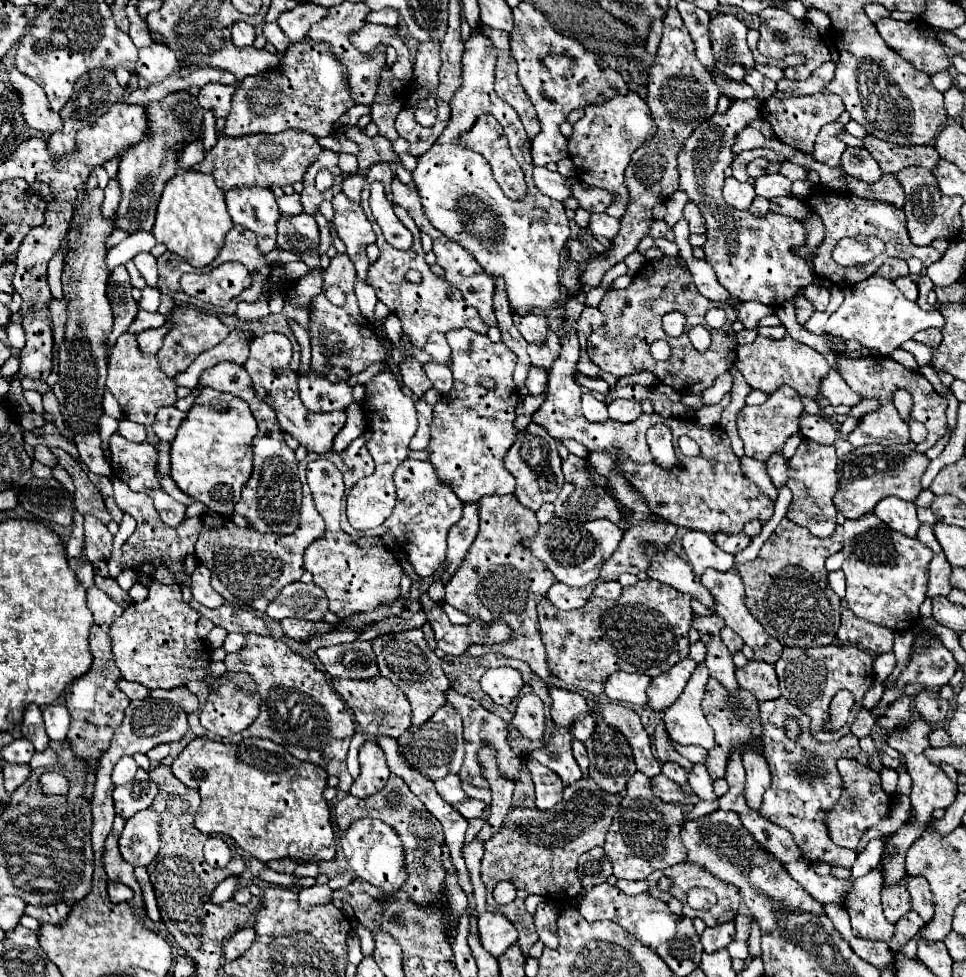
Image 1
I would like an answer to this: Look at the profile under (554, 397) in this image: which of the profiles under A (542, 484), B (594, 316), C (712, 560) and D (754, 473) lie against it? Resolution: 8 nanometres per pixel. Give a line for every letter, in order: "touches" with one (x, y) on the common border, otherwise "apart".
A: touches (545, 430)
B: touches (575, 328)
C: touches (701, 530)
D: touches (753, 483)

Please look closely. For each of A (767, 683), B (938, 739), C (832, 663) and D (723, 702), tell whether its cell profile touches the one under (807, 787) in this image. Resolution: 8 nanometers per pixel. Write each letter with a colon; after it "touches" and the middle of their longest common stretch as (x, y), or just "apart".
A: touches (769, 699)
B: apart
C: touches (791, 702)
D: touches (760, 720)

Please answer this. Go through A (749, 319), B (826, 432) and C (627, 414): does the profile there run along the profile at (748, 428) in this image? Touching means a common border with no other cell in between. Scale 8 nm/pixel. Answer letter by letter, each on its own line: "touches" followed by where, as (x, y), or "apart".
A: apart
B: touches (798, 420)
C: apart

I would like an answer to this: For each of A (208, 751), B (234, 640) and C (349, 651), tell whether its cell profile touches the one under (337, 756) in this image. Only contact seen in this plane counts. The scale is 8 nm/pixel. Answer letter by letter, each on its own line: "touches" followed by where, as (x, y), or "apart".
A: touches (288, 752)
B: touches (241, 647)
C: touches (323, 670)

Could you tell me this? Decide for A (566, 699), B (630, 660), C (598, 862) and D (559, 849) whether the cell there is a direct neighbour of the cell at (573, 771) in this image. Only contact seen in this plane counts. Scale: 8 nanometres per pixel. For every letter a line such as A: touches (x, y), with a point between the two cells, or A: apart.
A: touches (562, 729)
B: apart
C: apart
D: touches (575, 782)

